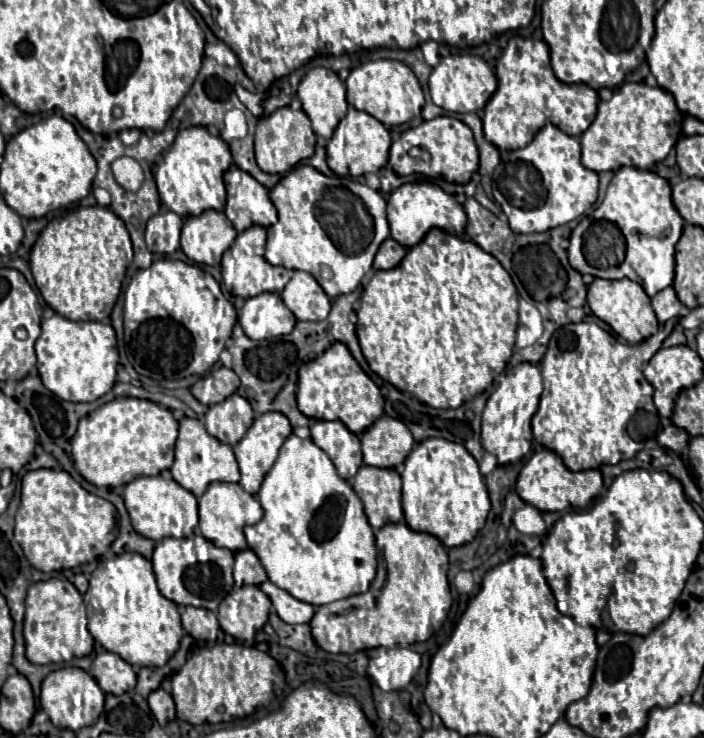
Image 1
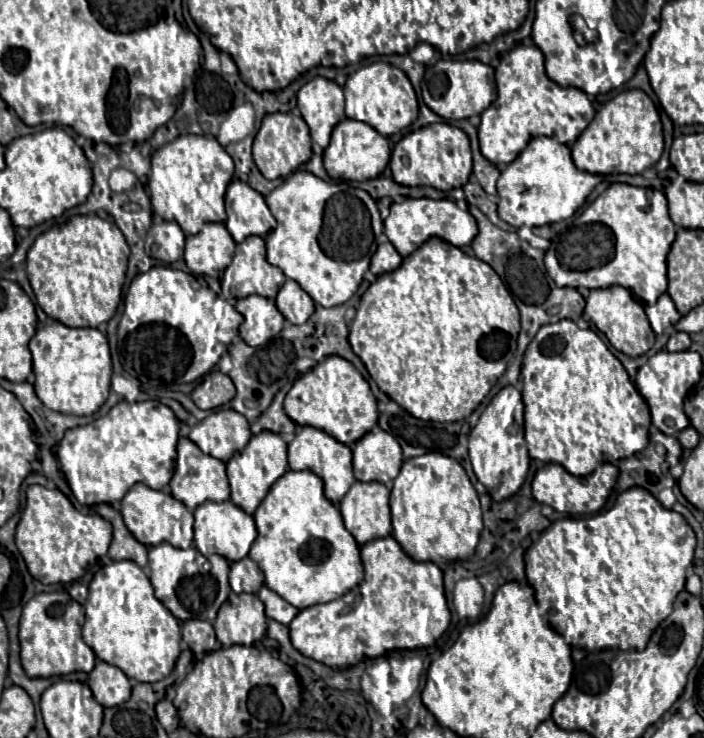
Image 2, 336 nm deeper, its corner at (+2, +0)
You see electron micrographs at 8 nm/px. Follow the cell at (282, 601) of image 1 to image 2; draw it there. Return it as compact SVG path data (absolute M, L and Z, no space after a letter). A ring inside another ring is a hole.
M263 587L259 591L259 599L265 605L265 615L269 619L275 619L275 621L283 623L283 625L289 625L291 619L299 613L299 609L295 609L291 603L287 603L283 597L279 597L275 591L271 591L267 587Z

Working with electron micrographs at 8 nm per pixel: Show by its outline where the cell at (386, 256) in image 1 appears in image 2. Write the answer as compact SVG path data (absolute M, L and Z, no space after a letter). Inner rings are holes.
M383 241L379 245L379 249L375 251L373 259L371 259L371 273L373 275L383 275L383 273L391 273L395 271L399 265L401 265L401 255L397 253L397 249L389 243L389 241Z

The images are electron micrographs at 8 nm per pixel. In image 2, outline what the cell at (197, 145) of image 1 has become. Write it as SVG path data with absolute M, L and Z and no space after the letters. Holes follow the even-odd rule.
M181 135L179 139L173 139L159 147L153 157L151 157L151 175L147 182L149 197L153 211L163 217L165 221L175 221L187 235L197 235L203 223L209 221L219 221L225 223L225 189L233 177L233 159L227 155L227 151L219 145L215 137L205 137L205 135Z

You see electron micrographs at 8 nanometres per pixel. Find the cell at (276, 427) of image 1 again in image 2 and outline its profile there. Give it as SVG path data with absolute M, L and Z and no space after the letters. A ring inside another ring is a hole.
M261 431L259 435L251 437L251 441L247 443L247 447L237 453L233 459L227 461L227 477L229 477L229 485L231 485L231 501L247 511L249 515L255 513L255 509L259 507L259 503L265 499L265 495L269 493L271 485L289 469L287 465L287 445L285 441L271 433L271 431Z

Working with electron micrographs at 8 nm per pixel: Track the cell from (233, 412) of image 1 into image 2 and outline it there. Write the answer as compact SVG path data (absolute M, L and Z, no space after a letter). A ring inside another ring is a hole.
M221 409L191 427L189 439L205 453L219 461L229 461L251 439L249 423L233 409Z

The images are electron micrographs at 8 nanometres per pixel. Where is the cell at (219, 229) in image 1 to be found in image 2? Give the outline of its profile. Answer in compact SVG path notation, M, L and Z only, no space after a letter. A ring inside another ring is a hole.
M205 223L197 235L189 235L185 243L187 267L199 275L209 275L219 279L229 267L237 243L231 239L223 223Z

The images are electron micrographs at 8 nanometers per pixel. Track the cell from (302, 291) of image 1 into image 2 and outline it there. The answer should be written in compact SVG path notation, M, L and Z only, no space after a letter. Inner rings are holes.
M287 279L285 285L279 289L275 305L281 315L293 325L303 325L315 311L313 299L293 279Z

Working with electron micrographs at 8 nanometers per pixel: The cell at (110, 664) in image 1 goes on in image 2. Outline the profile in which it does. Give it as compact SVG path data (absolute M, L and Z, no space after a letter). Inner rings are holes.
M105 661L95 663L95 669L89 673L87 685L103 707L117 707L131 697L131 683L127 675Z

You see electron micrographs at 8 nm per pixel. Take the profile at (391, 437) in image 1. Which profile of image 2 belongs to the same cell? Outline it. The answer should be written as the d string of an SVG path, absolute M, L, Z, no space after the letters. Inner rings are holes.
M379 427L353 445L353 473L357 481L391 485L401 465L403 453L397 439Z

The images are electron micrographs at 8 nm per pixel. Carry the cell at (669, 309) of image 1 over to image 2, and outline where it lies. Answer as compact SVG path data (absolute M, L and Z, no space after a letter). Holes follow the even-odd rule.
M663 293L655 305L647 305L645 313L649 317L649 323L651 323L651 329L655 331L655 335L661 335L663 331L671 331L675 327L675 323L681 319L679 311L675 309L675 305L667 293Z

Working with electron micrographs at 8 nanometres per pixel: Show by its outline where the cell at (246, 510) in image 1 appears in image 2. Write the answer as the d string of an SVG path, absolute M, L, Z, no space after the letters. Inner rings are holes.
M205 501L191 513L193 513L193 545L199 549L199 553L203 553L205 557L217 553L225 557L229 563L247 557L249 547L257 537L257 527L251 515L247 515L231 501L223 501L223 503Z

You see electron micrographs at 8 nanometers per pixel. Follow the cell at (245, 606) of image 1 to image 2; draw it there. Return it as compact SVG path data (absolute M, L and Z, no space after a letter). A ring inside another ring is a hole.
M231 593L215 619L215 633L223 647L251 645L267 631L265 607L257 595Z

